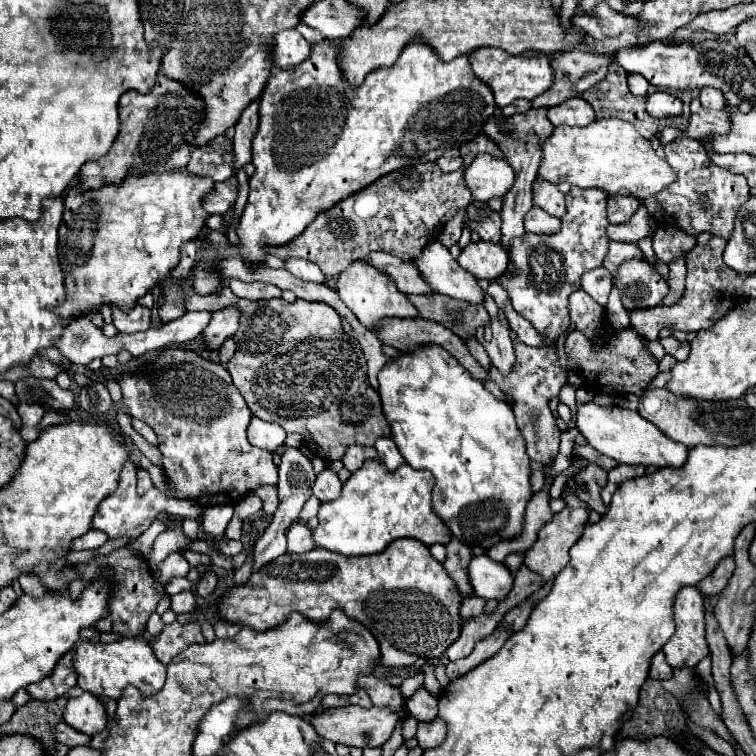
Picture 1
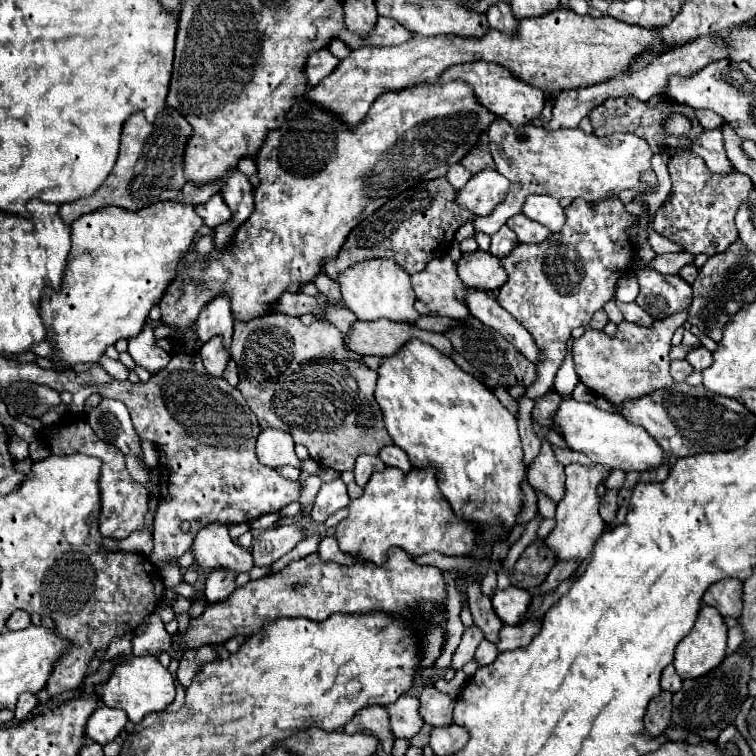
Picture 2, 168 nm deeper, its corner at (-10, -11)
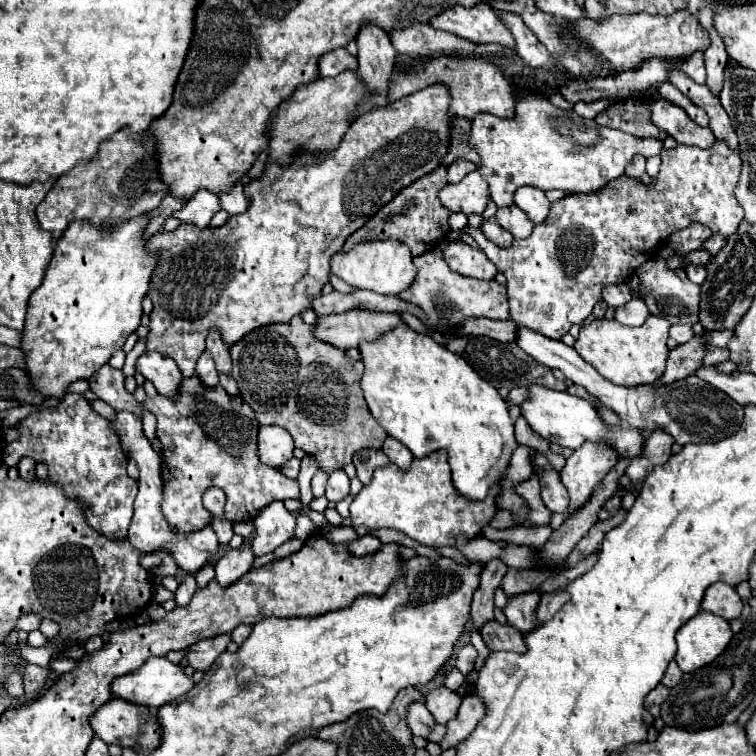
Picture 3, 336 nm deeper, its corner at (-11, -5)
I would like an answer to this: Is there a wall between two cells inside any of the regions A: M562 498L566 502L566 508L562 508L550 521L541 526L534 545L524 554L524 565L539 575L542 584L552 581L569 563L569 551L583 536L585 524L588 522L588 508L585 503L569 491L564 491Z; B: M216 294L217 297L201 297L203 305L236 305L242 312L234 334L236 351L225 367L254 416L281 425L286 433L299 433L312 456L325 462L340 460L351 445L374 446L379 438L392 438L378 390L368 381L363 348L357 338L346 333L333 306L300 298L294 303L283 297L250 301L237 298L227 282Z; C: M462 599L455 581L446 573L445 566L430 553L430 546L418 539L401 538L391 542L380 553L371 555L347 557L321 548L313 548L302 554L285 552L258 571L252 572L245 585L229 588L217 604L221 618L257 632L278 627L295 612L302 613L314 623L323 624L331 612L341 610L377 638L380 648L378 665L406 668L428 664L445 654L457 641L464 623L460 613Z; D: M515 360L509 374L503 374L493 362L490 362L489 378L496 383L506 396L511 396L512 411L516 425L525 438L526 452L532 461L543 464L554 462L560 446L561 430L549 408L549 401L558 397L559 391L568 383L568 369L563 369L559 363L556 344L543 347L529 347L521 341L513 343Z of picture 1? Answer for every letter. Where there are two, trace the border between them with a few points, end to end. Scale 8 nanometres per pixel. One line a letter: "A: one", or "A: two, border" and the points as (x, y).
A: one
B: one
C: one
D: one

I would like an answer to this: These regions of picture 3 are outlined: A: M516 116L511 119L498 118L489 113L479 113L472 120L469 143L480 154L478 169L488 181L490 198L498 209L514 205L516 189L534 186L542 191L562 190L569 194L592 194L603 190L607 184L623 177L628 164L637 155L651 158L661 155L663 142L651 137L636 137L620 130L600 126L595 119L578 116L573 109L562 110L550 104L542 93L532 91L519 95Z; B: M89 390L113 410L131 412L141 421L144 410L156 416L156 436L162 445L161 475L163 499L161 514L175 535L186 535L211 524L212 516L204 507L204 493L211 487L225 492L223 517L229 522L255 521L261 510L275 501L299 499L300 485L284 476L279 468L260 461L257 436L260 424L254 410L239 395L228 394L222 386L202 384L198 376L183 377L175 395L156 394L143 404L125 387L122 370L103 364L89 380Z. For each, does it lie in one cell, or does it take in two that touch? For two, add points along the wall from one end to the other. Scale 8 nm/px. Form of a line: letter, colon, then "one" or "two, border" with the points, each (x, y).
A: one
B: one

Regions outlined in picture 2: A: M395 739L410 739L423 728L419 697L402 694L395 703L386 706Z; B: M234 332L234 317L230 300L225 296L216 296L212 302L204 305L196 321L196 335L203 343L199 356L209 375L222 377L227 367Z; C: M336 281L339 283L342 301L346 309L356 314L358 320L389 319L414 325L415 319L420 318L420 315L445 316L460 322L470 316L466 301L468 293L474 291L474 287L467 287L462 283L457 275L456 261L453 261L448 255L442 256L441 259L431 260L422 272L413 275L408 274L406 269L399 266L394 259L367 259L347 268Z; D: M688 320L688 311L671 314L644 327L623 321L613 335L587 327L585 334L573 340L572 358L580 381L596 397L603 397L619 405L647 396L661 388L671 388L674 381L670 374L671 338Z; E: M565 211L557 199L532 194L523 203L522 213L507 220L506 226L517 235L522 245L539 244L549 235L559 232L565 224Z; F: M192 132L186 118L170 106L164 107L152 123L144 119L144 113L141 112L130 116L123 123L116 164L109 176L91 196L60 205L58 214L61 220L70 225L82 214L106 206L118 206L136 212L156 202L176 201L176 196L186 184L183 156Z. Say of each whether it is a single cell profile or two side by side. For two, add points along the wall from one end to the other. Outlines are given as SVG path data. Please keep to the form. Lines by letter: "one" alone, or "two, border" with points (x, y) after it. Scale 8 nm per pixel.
A: one
B: two, border (203, 343), (214, 336), (218, 336), (221, 340), (221, 345), (229, 351)
C: two, border (411, 275), (410, 282), (415, 296), (413, 307), (419, 315)
D: one
E: two, border (521, 213), (538, 221), (551, 233)
F: one

